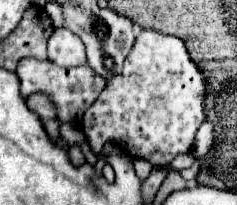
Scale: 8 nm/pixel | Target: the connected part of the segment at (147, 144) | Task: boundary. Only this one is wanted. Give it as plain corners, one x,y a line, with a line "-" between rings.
143,28
135,38
135,44
129,56
125,58
123,72
109,78
105,90
99,94
93,106
87,108
81,122
83,134
87,138
89,148
95,154
101,152
105,142
115,142
125,154
133,158
149,160
153,166
169,166
175,156
187,154
193,150
195,132
205,120
205,98
207,98
205,74
191,60
183,40
177,36

